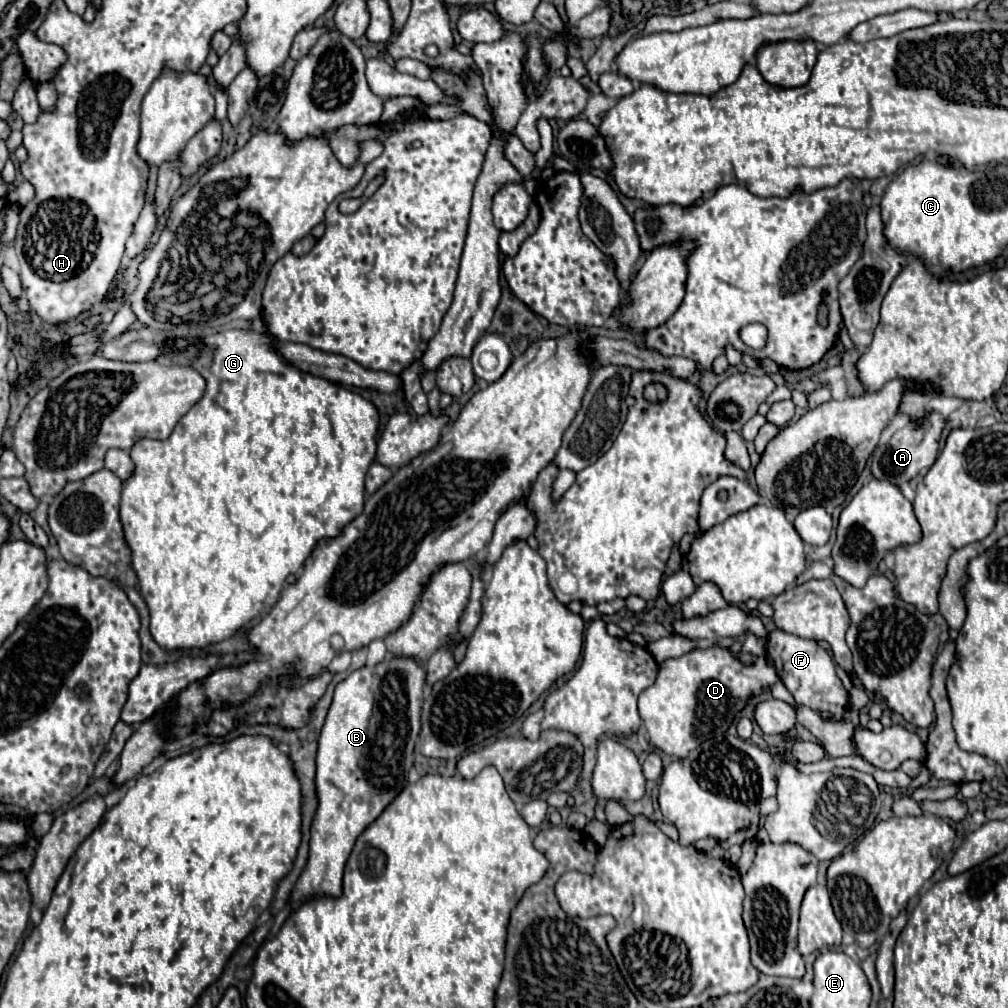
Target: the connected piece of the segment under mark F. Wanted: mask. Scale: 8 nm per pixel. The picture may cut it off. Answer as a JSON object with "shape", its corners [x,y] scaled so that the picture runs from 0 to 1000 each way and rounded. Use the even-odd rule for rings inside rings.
{"shape":[[[770,623],[762,629],[760,653],[762,653],[764,661],[768,661],[776,679],[780,681],[780,685],[788,690],[788,694],[792,698],[806,702],[810,708],[821,706],[825,716],[835,714],[835,710],[841,706],[841,702],[843,702],[841,687],[829,669],[827,657],[823,655],[819,645],[813,643],[808,635],[798,635],[794,631],[788,631],[788,629],[782,629],[782,627]],[[762,641],[768,641],[764,647],[764,653],[762,653]]]}

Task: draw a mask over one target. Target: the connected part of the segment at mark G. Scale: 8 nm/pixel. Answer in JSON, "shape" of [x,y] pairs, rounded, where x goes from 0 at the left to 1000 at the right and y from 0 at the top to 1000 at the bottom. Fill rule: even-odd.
{"shape":[[[252,317],[246,327],[224,327],[216,331],[204,331],[198,337],[198,343],[204,347],[190,361],[204,375],[204,389],[196,401],[192,401],[177,419],[167,437],[137,437],[129,452],[135,460],[133,472],[123,478],[121,496],[119,496],[119,518],[123,522],[123,536],[131,548],[131,565],[137,571],[137,585],[149,607],[149,629],[153,637],[169,645],[185,643],[204,643],[208,639],[220,637],[234,629],[236,623],[250,617],[260,605],[266,605],[278,593],[278,587],[288,569],[296,569],[302,562],[302,556],[308,552],[310,544],[319,534],[335,532],[337,524],[345,516],[353,514],[361,502],[361,474],[365,462],[371,458],[373,450],[373,427],[375,427],[375,409],[369,399],[361,397],[353,388],[337,385],[321,375],[302,371],[296,365],[290,365],[272,345],[264,333],[260,317]]]}

